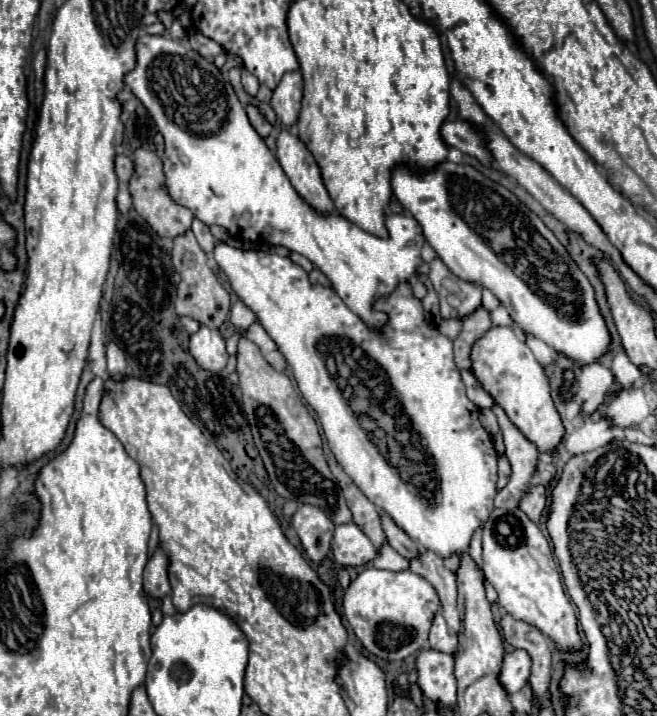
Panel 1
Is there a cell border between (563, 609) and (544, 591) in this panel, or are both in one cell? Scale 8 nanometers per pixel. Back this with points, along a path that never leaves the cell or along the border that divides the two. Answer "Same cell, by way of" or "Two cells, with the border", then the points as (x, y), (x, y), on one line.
Same cell, by way of (550, 604)

